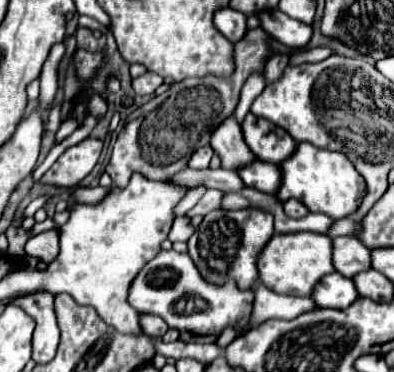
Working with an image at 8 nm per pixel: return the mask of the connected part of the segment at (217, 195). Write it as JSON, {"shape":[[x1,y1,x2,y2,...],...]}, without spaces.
{"shape":[[207,190,205,196,195,204,195,208,189,210,187,216,197,216,197,214,209,214,211,210,221,208,223,202,223,192,221,190]]}

